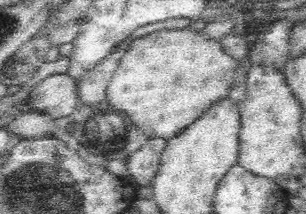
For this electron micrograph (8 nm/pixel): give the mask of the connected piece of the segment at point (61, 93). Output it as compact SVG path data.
M67 74L47 76L34 85L22 107L45 113L53 120L69 116L80 102L76 82Z

